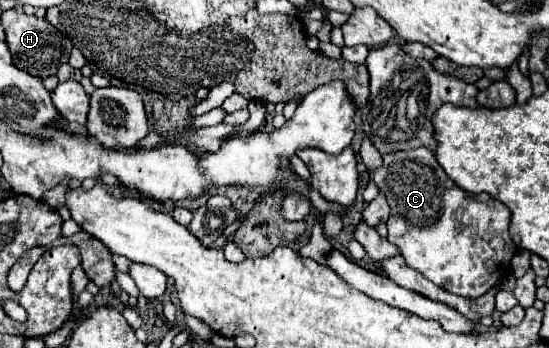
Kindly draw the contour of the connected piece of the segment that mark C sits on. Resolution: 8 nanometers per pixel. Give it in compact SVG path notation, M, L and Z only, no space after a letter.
M417 147L411 151L397 151L395 155L387 153L383 155L381 167L367 171L367 181L377 185L379 193L385 195L391 207L391 217L387 221L387 239L399 247L405 263L427 277L431 283L459 297L477 299L507 275L507 265L511 259L509 253L517 251L515 243L509 237L509 209L487 193L471 195L467 191L461 191L443 173L443 167L433 157L433 151L427 147Z

